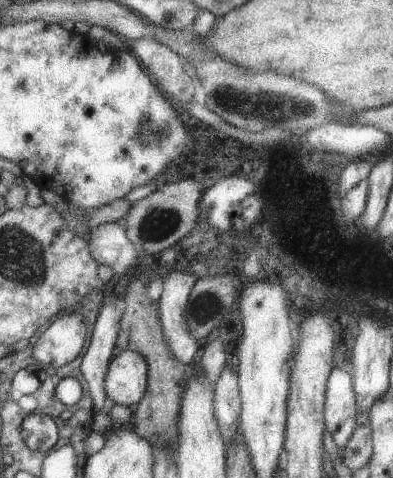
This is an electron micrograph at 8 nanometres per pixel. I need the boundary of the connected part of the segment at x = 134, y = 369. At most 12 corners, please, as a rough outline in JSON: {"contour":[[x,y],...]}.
{"contour":[[133,351],[109,361],[106,397],[137,404],[147,388],[148,366]]}

